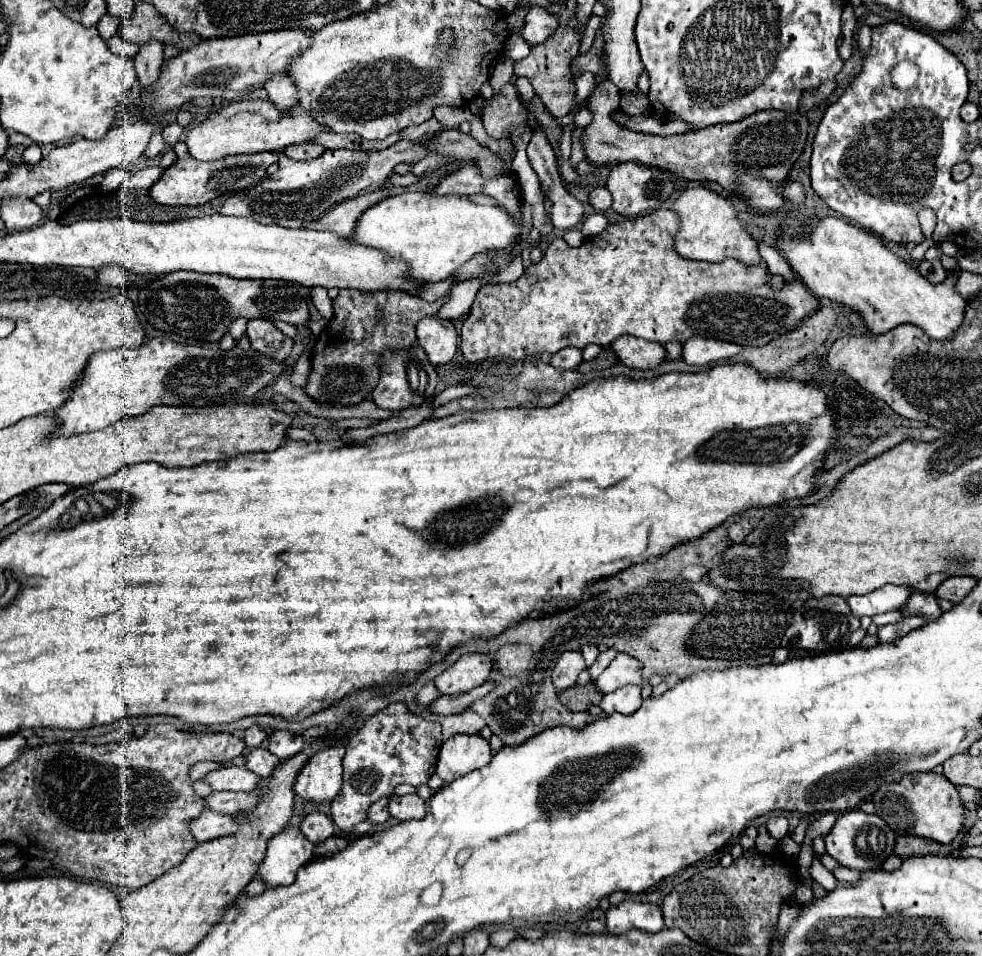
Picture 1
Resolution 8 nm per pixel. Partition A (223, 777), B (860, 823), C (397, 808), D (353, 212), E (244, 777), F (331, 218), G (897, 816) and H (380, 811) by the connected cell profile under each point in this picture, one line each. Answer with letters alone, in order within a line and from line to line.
A E
B
C
D F
G
H

